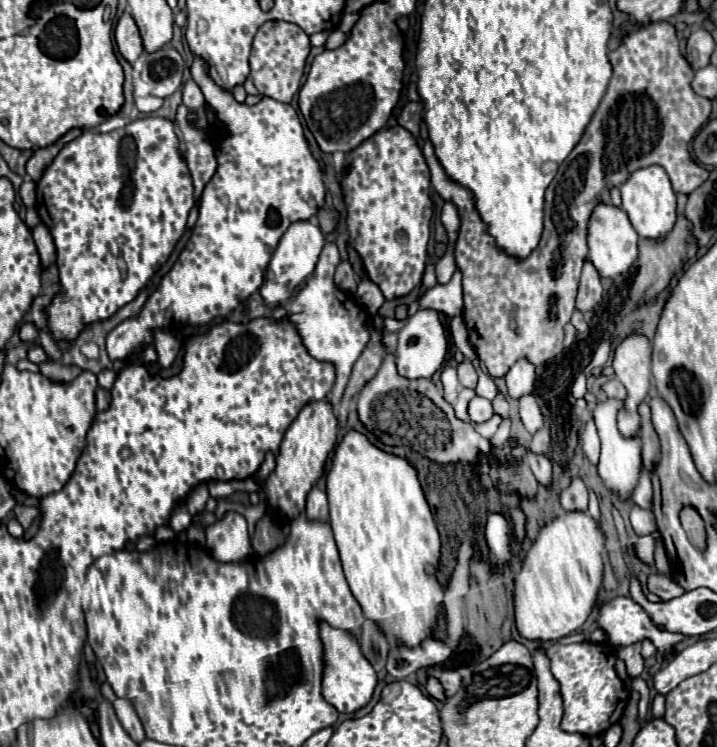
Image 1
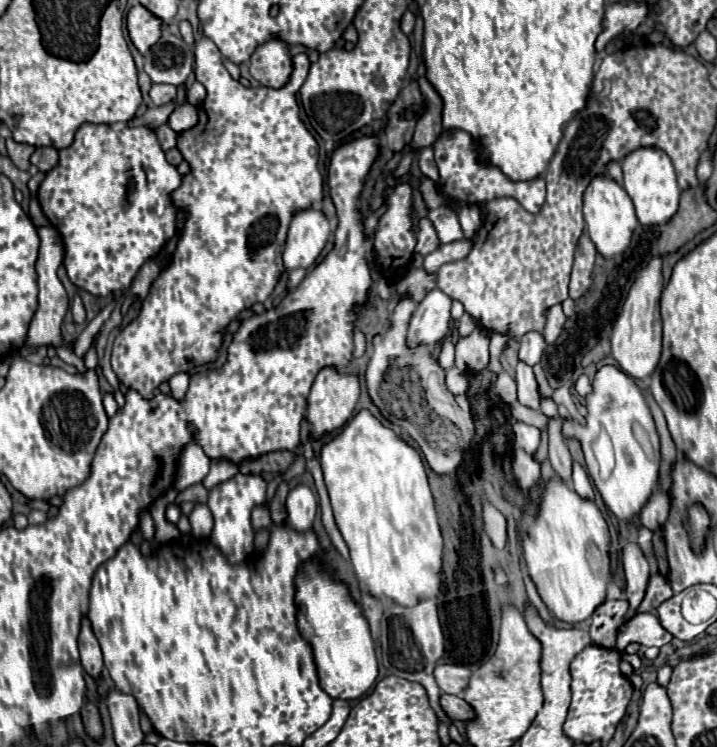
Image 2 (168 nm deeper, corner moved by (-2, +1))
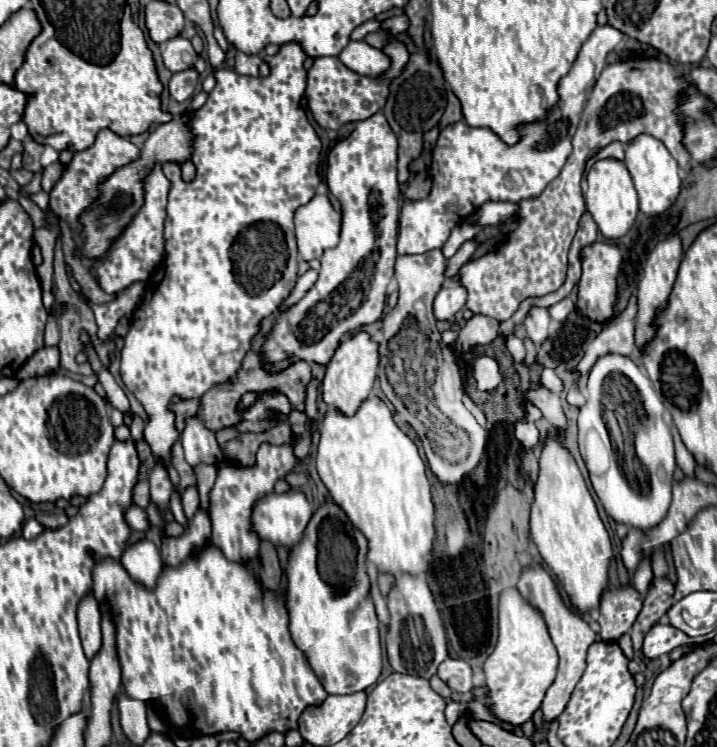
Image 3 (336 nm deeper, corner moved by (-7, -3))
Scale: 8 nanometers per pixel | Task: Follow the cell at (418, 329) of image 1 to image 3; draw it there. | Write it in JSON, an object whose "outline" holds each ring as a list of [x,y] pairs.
{"outline":[[[448,283],[442,287],[434,299],[434,319],[436,321],[450,321],[456,311],[466,305],[466,291],[458,283]]]}

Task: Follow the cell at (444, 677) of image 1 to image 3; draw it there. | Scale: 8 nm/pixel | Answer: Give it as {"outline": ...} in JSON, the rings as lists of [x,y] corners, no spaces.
{"outline":[[[446,659],[438,667],[438,677],[454,691],[454,693],[468,693],[473,688],[473,671],[470,665],[462,659]]]}

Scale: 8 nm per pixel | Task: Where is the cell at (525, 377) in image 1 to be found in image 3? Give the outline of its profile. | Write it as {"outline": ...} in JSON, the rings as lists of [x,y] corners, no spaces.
{"outline":[[[534,307],[534,309],[530,311],[530,315],[526,317],[524,325],[526,325],[526,333],[528,333],[528,337],[532,339],[532,343],[534,343],[536,347],[540,347],[540,345],[548,339],[550,315],[548,315],[546,309]]]}

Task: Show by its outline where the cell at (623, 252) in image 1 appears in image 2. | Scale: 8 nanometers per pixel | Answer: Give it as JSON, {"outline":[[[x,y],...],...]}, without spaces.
{"outline":[[[607,173],[595,175],[587,185],[583,193],[583,215],[587,223],[587,233],[603,257],[615,257],[629,247],[633,229],[637,227],[635,209],[627,191],[617,181],[613,181]]]}

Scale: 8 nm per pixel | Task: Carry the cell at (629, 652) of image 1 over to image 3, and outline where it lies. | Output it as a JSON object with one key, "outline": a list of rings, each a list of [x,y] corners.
{"outline":[[[662,577],[662,579],[654,579],[650,585],[650,591],[644,599],[644,607],[636,619],[636,623],[632,625],[632,643],[634,643],[634,651],[642,649],[642,639],[644,633],[658,623],[658,619],[672,607],[674,599],[674,585]]]}

